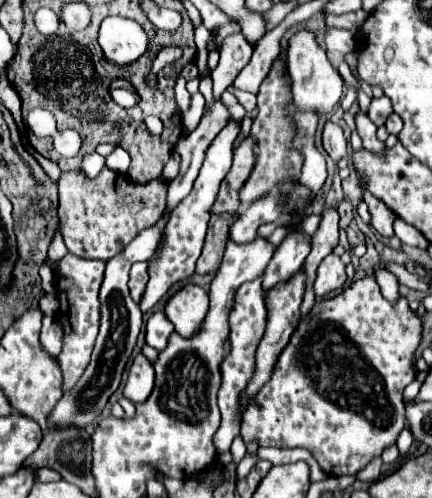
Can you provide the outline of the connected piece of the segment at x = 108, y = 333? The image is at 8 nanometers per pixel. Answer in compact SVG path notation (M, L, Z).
M169 210L163 212L163 218L159 218L153 226L149 226L147 230L143 230L141 234L137 234L137 238L115 258L107 260L107 270L105 270L105 280L101 284L101 292L99 292L99 300L101 300L101 328L99 328L99 336L91 354L91 362L87 366L87 370L83 372L83 376L79 378L79 382L67 390L61 400L55 404L53 412L49 412L47 424L49 426L57 426L57 428L69 428L75 426L79 430L83 430L85 426L89 426L105 408L107 400L111 398L111 394L119 388L125 364L131 358L133 346L137 342L137 334L141 330L141 310L139 306L131 300L129 296L129 288L127 288L127 280L129 280L129 268L133 262L139 260L149 260L159 244L161 232L169 222Z

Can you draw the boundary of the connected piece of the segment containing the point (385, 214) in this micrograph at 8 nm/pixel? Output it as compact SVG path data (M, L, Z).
M363 192L363 202L369 206L369 214L371 214L371 224L373 228L385 236L391 238L393 236L393 220L395 220L395 212L389 210L379 198L375 198L371 192Z

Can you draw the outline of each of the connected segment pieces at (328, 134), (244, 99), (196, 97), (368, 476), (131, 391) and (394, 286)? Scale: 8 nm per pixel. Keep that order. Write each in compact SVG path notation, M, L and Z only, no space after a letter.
M327 120L323 128L323 148L335 162L347 156L347 138L341 126L333 124L331 120Z
M230 86L230 92L238 99L241 106L247 110L247 114L251 114L255 108L257 108L257 98L255 94L248 92L239 92L232 86Z
M196 93L191 97L190 108L181 115L182 126L188 133L192 132L199 124L203 115L205 99L201 93Z
M373 458L373 462L369 462L369 466L365 466L365 468L357 474L357 480L375 482L375 480L379 478L379 472L381 472L381 458Z
M137 354L129 368L129 378L127 378L123 394L131 398L135 404L143 402L153 390L153 378L155 374L153 374L151 362L143 354Z
M381 266L375 267L374 274L384 298L395 304L399 298L399 283L397 278Z

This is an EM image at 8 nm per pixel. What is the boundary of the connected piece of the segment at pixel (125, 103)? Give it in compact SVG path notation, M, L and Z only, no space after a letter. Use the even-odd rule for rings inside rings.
M123 89L111 91L110 95L115 103L125 109L135 106L138 102L135 96Z

